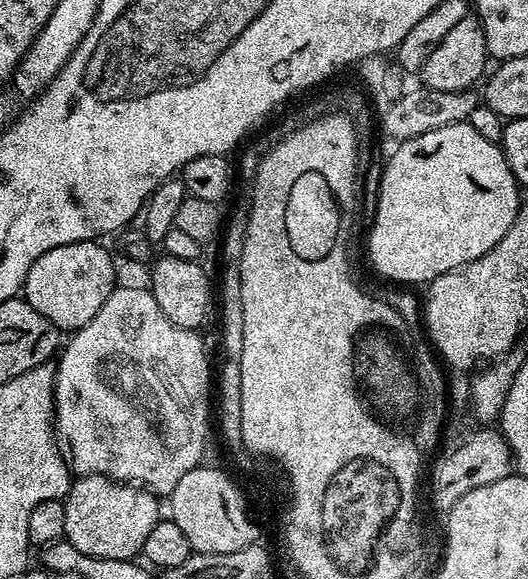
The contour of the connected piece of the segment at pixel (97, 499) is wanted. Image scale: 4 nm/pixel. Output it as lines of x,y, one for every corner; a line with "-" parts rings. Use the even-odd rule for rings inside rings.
85,475
73,482
63,500
66,509
64,539
83,555
135,560
143,552
150,529
162,518
160,503
157,496
139,485
113,481
104,475

